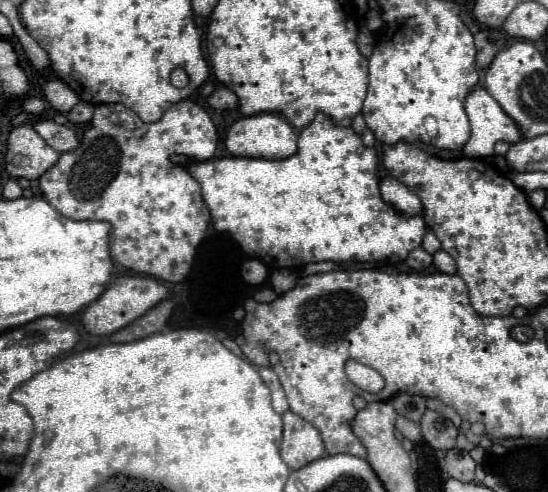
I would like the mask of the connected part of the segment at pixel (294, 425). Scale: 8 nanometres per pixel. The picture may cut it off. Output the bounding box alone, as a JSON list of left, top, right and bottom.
[283,412,325,470]

